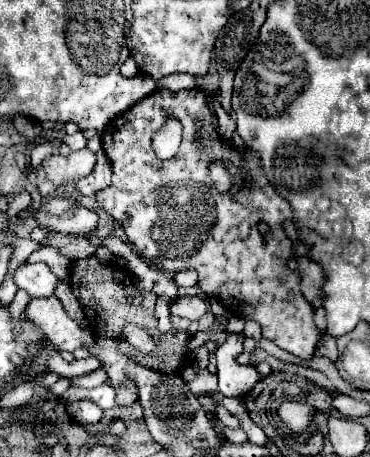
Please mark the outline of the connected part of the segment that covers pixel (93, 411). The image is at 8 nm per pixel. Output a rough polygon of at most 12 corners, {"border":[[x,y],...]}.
{"border":[[92,400],[68,404],[68,414],[78,424],[96,424],[102,408]]}

